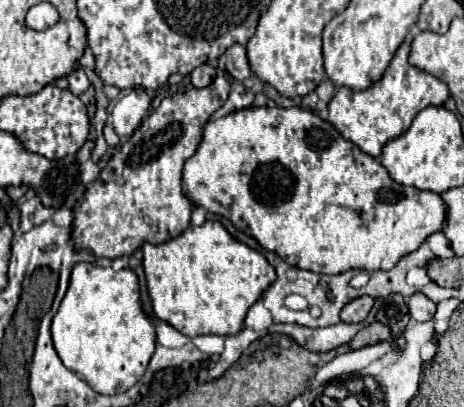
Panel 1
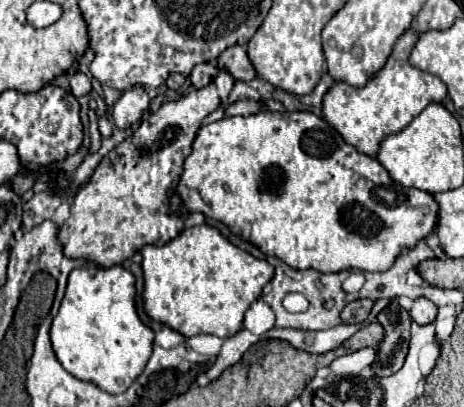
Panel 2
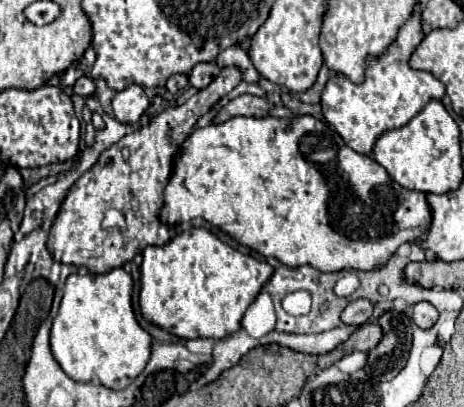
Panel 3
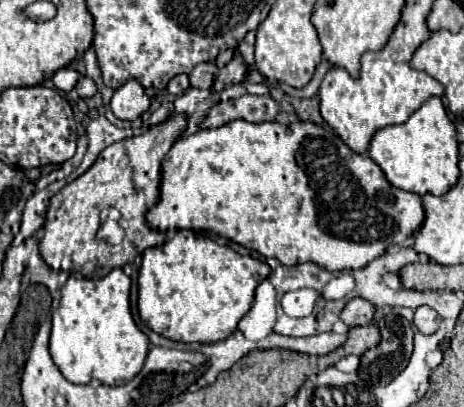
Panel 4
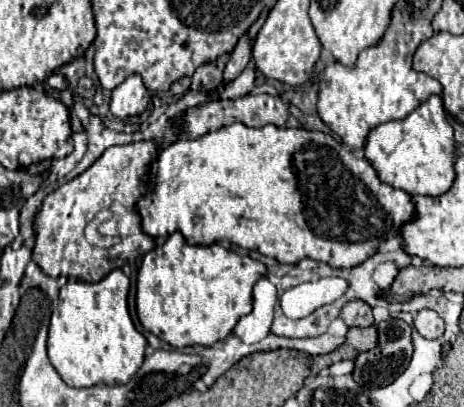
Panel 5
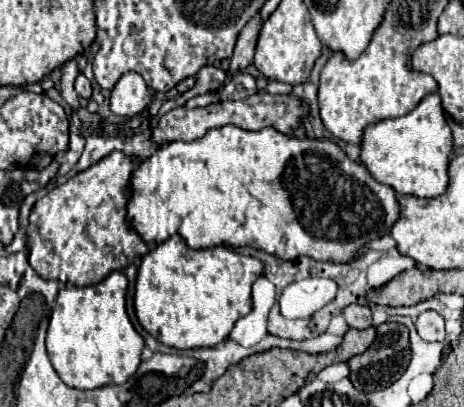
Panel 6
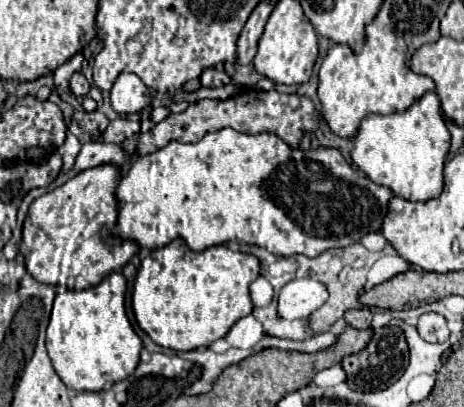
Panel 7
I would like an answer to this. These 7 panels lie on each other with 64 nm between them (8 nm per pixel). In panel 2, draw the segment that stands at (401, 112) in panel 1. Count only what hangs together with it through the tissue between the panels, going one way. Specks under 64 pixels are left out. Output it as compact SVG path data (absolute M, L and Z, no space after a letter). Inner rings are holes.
M412 30L402 34L400 40L396 42L388 62L384 64L384 68L364 88L336 82L330 88L330 92L324 96L326 122L334 130L338 130L340 136L362 154L376 156L380 142L386 136L404 130L412 122L412 118L416 118L428 104L442 102L448 94L446 84L438 76L432 76L428 72L422 72L422 70L410 66L408 58L416 44L416 38L418 38L418 34Z

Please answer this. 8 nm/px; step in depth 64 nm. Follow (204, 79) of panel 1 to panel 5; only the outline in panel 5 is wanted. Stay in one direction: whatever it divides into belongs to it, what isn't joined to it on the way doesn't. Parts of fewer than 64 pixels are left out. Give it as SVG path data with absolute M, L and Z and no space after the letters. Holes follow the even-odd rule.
M202 64L192 74L192 90L214 90L222 82L222 72L216 68L216 64Z

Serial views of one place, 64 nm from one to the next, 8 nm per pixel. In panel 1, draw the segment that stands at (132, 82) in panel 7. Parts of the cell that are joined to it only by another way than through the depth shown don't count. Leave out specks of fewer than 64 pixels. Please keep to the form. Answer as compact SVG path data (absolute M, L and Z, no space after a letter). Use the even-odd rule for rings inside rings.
M136 86L136 90L124 94L114 104L112 126L118 136L132 136L132 132L142 124L144 116L149 113L151 99L144 90L138 90L138 88L140 86Z

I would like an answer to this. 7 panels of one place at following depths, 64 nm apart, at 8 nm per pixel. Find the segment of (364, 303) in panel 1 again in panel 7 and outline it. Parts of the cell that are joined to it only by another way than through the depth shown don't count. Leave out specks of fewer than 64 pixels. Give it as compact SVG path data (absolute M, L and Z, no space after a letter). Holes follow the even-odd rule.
M352 308L344 314L344 320L348 322L348 326L352 328L370 328L370 322L372 322L372 312L368 308Z

